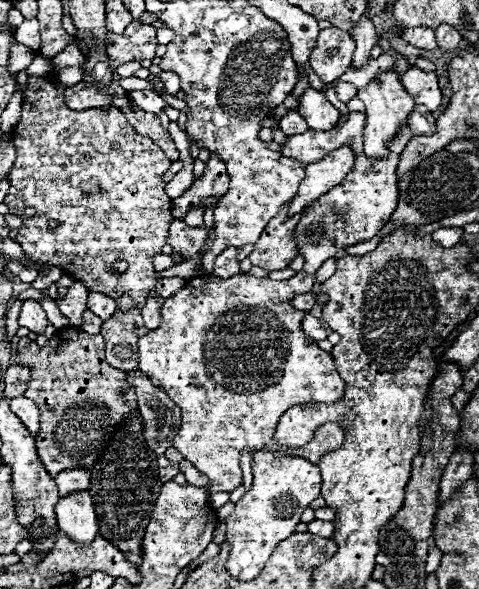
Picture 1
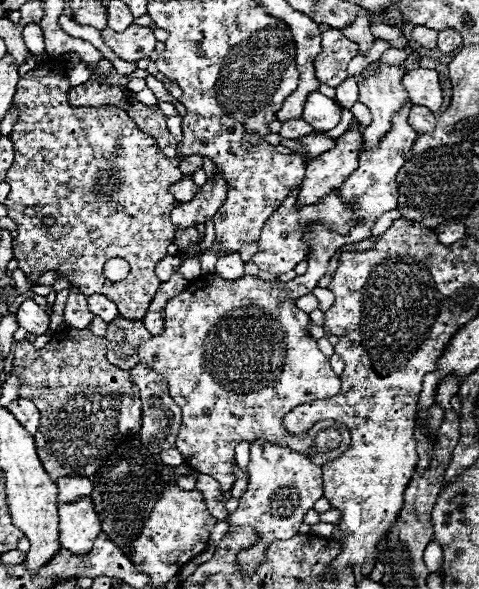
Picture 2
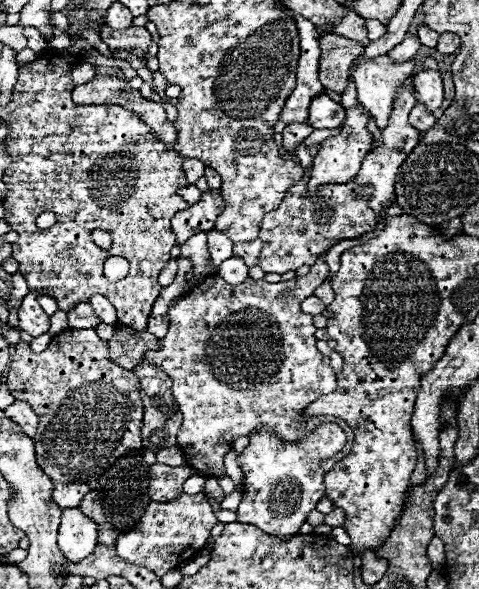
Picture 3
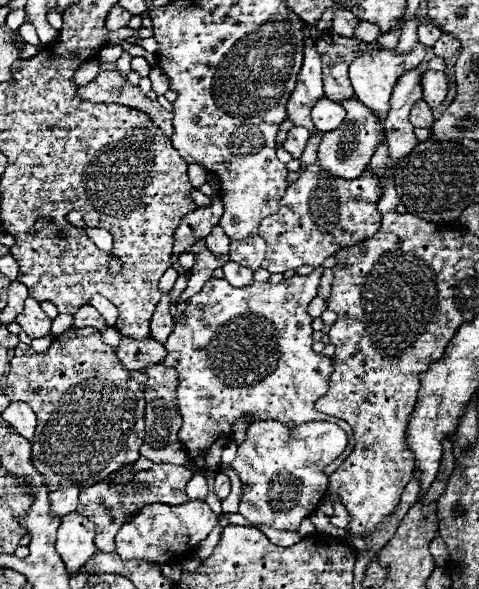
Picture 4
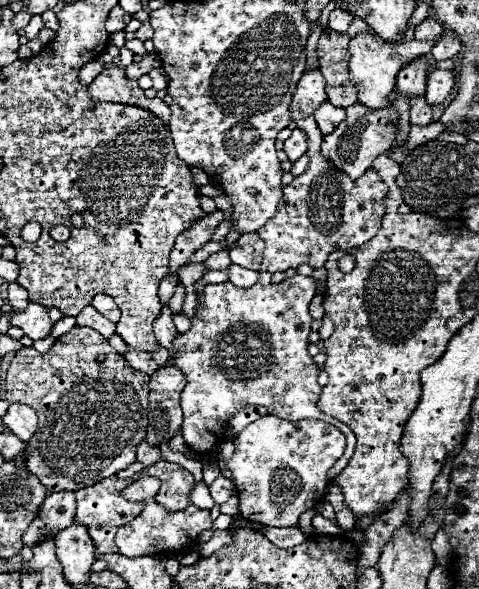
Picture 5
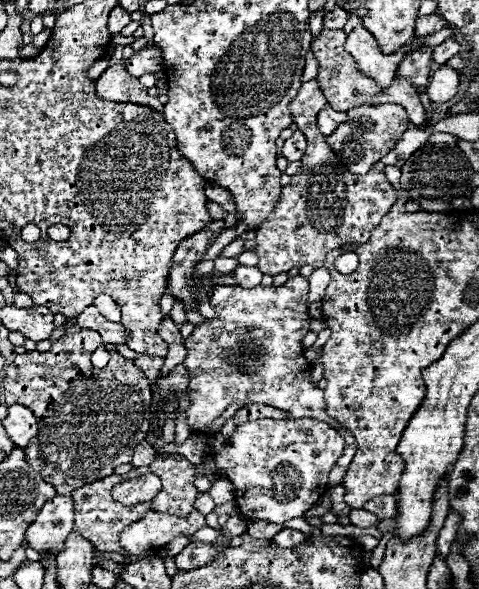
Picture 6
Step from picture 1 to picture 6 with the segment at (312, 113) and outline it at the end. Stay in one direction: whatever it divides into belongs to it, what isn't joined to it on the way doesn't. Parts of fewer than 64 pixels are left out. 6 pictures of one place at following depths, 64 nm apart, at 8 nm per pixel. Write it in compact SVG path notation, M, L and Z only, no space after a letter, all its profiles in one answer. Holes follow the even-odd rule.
M326 104L324 108L322 108L322 112L318 114L318 126L320 126L320 130L322 130L322 134L324 136L330 136L340 124L344 124L348 120L348 116L346 116L346 112L334 112L332 108L330 108L330 104Z

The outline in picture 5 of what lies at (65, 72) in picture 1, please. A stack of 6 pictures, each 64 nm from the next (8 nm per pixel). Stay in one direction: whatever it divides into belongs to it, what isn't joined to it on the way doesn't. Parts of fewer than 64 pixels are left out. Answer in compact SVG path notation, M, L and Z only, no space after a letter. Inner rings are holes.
M88 62L88 64L84 64L82 70L80 70L80 82L90 84L102 70L104 70L104 62Z

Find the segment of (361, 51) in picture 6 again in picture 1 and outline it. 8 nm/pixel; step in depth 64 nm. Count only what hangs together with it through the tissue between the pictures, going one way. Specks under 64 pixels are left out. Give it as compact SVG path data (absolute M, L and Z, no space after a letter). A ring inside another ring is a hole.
M394 68L380 72L368 86L358 90L358 98L366 104L366 128L364 128L364 152L370 158L382 158L386 156L386 144L394 138L398 128L406 124L408 112L414 108L412 96L402 88L400 76Z

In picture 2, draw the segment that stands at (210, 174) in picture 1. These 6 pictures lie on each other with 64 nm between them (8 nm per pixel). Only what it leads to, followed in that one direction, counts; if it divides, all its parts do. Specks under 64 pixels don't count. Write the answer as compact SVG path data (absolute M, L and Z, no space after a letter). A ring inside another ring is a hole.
M216 172L216 180L208 180L194 196L192 202L182 202L170 214L172 224L178 230L196 228L196 224L206 224L218 212L226 198L226 182L220 172Z

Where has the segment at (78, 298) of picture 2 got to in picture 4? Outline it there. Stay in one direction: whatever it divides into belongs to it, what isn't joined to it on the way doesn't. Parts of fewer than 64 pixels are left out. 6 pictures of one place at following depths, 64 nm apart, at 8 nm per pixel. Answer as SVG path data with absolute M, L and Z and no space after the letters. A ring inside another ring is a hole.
M90 304L82 306L82 308L78 310L78 314L74 314L74 326L78 326L78 328L92 326L92 328L96 328L96 330L100 330L100 332L108 328L106 320L102 320L102 314L98 314L94 308L90 308Z

